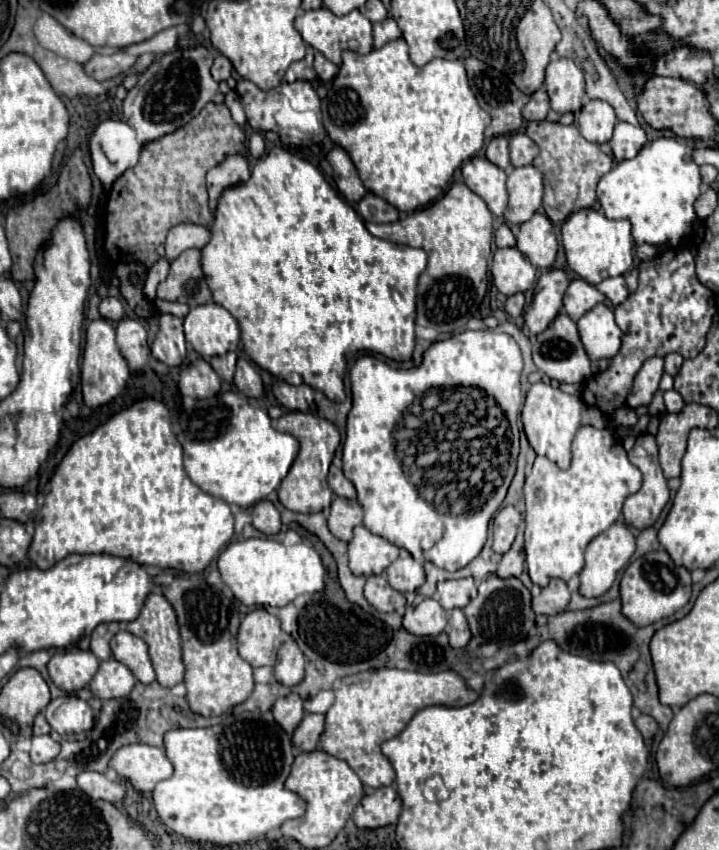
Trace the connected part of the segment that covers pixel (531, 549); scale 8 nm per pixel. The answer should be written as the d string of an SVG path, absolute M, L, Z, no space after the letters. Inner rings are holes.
M583 425L573 441L573 461L567 471L561 471L547 457L537 457L531 469L531 475L525 479L525 553L527 553L527 571L535 585L545 587L549 579L559 577L569 581L583 569L583 551L593 537L609 529L619 517L623 501L629 493L635 493L641 487L641 471L627 459L627 453L619 437L611 435L609 429L595 429Z

